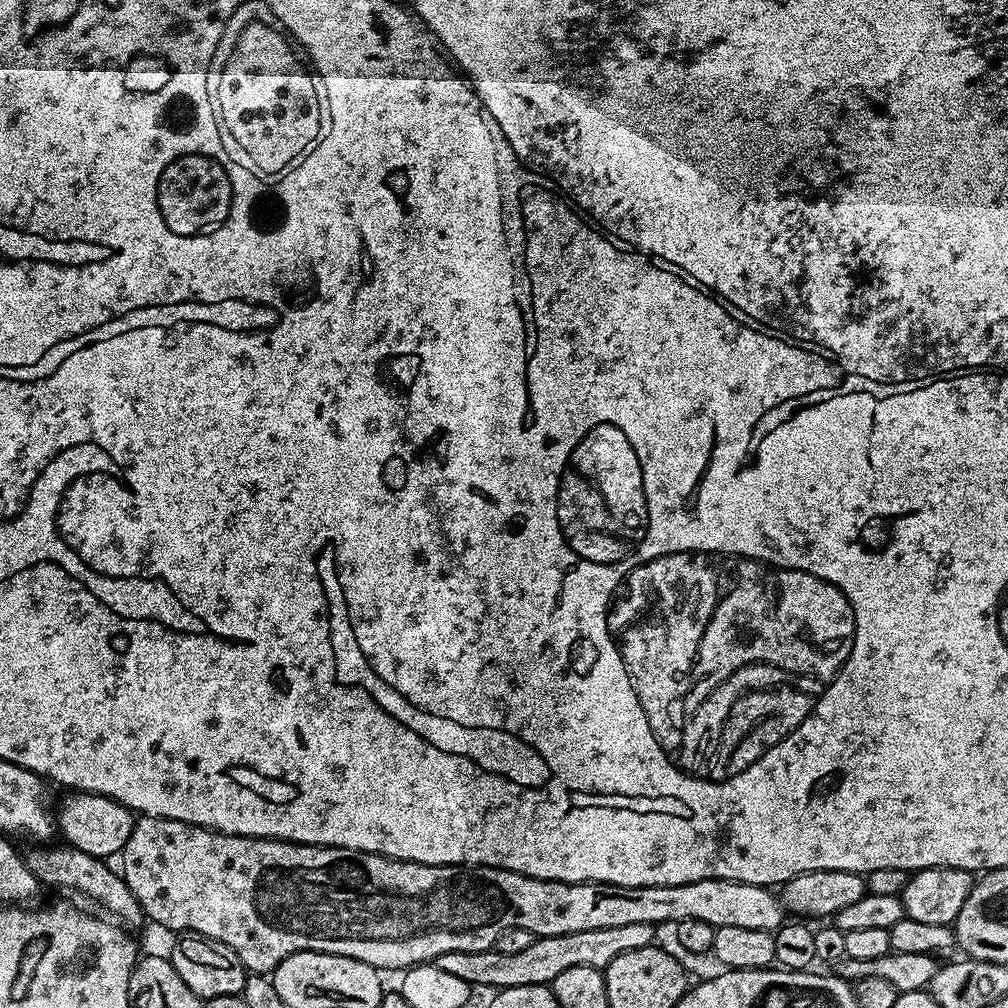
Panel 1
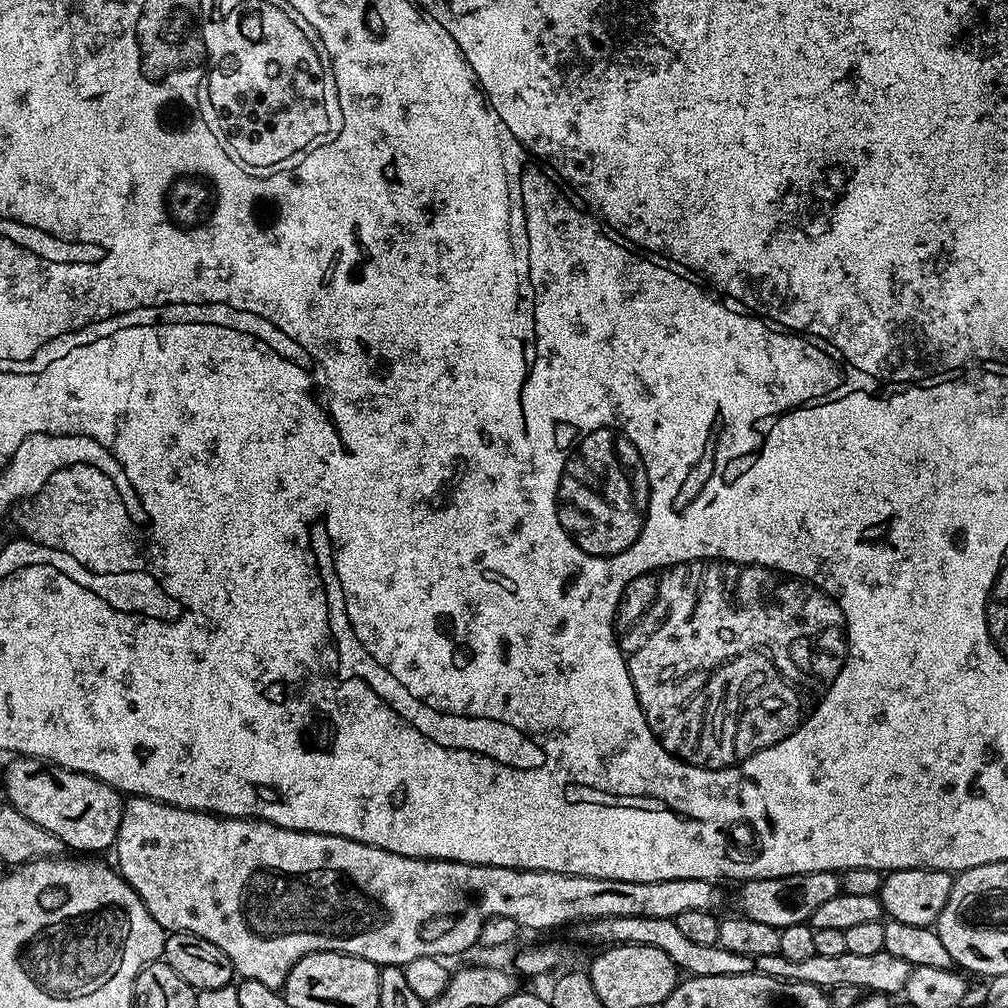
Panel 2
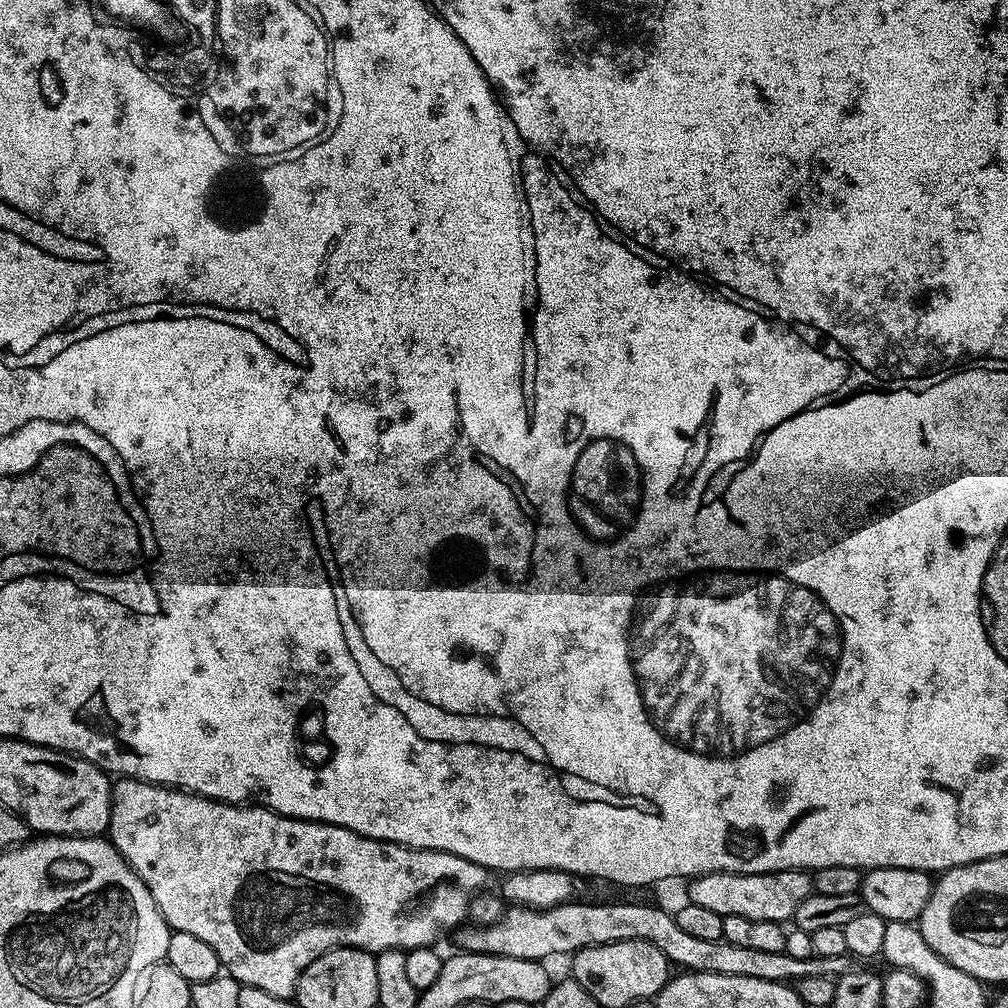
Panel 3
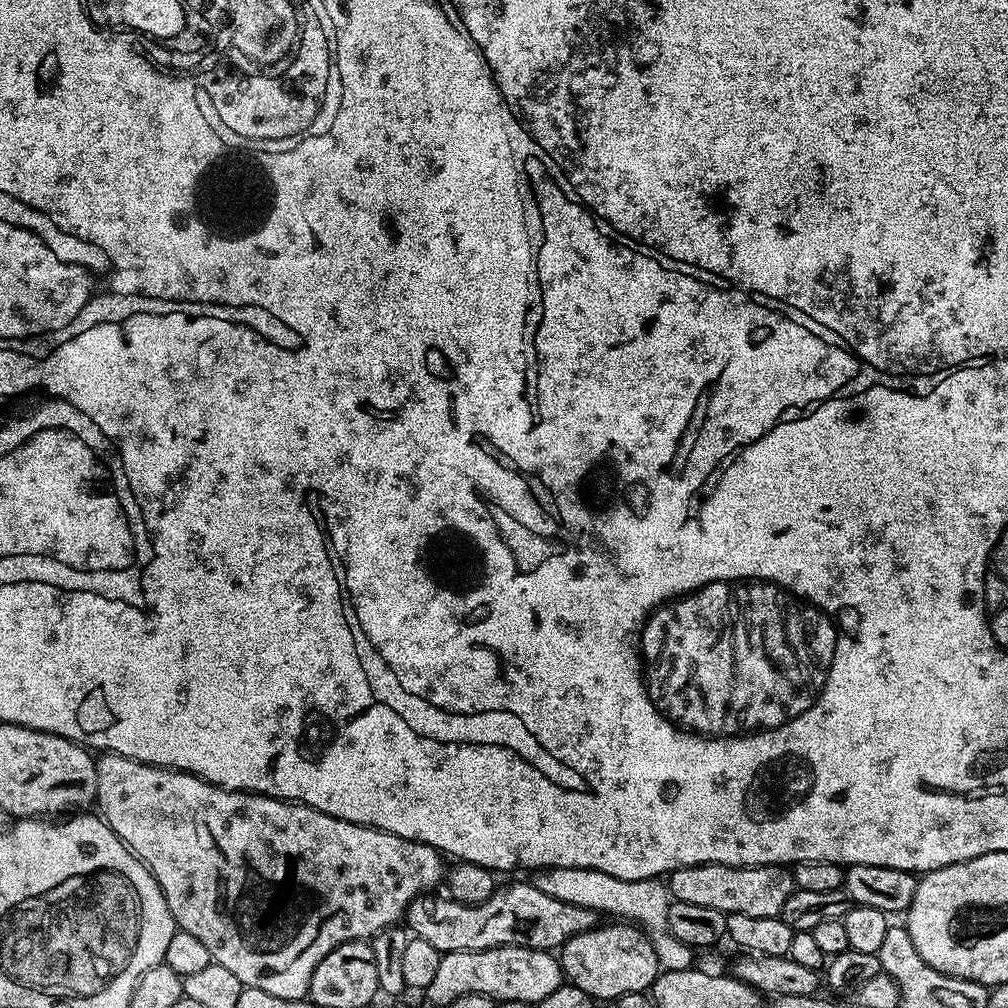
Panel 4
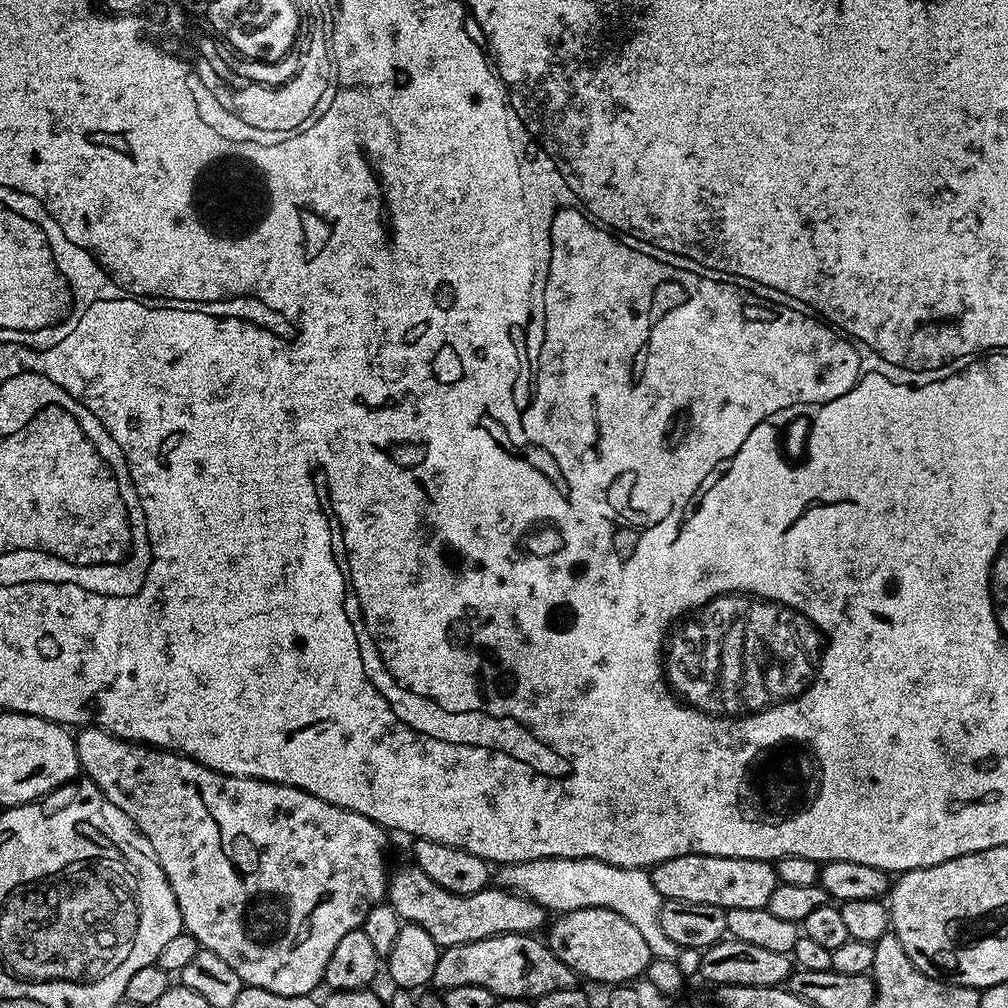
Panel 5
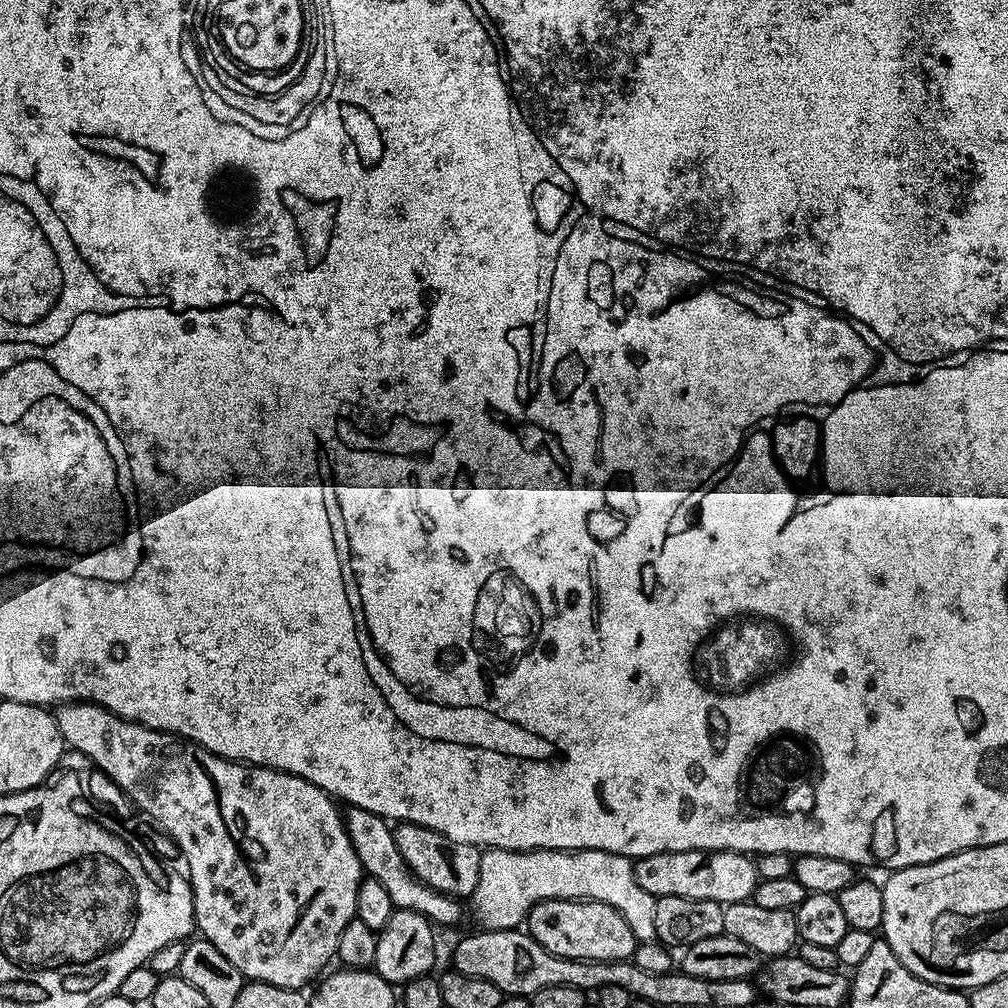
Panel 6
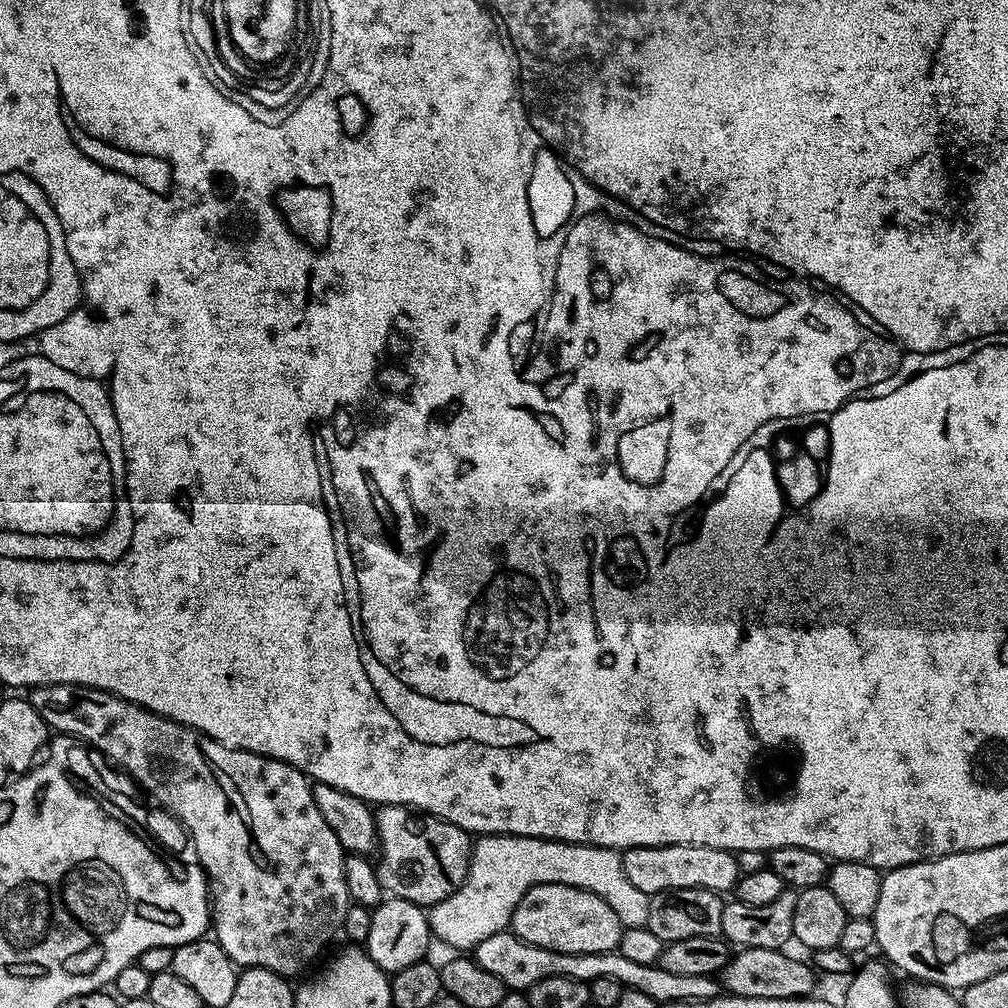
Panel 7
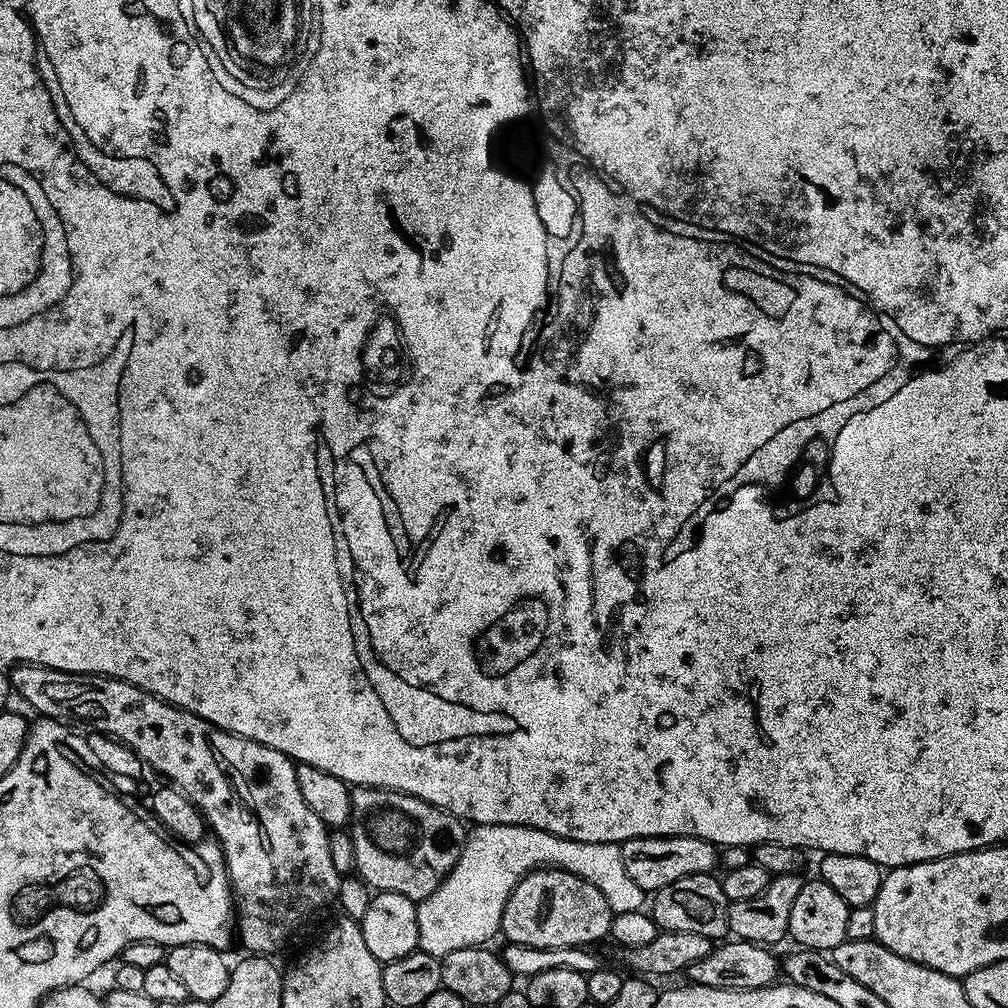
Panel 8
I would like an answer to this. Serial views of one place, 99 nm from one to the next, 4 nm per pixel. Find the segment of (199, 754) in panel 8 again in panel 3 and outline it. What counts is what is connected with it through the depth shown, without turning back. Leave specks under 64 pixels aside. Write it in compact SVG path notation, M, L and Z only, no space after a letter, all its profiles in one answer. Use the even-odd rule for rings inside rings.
M125 776L117 779L112 785L112 809L110 810L110 822L108 823L107 835L110 837L112 845L117 848L122 854L122 858L128 863L131 868L138 874L138 878L142 878L142 882L146 886L146 890L150 890L150 894L154 898L154 902L158 906L158 910L162 914L162 918L167 922L168 927L173 932L185 932L186 934L194 934L194 938L202 938L202 942L207 942L209 946L214 946L214 954L218 954L223 971L229 976L233 976L239 984L249 984L250 986L258 986L258 990L266 990L266 994L274 994L274 998L293 999L296 994L296 983L302 974L302 970L306 970L306 966L310 966L310 962L314 962L314 958L318 958L323 952L329 952L332 948L361 948L364 952L378 953L385 952L391 948L431 948L444 935L455 933L468 920L468 907L470 902L476 897L478 892L485 891L484 884L490 877L489 869L478 866L474 862L470 862L461 856L455 856L449 852L435 852L434 850L426 850L425 848L408 848L405 844L395 844L394 842L386 842L385 840L375 840L374 838L366 838L362 834L358 834L354 830L346 830L342 826L334 826L333 824L323 824L322 822L314 822L313 820L299 820L298 818L290 818L283 816L277 812L271 812L268 808L253 806L251 803L246 804L223 804L221 800L211 800L205 796L199 796L196 792L185 792L182 788L168 788L164 784L151 784L145 780L135 780L132 776Z

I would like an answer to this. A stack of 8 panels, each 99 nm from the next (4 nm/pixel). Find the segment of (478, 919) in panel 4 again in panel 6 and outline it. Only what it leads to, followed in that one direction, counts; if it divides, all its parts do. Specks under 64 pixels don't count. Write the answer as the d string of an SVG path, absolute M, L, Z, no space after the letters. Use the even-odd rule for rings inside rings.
M349 807L347 811L343 813L344 825L346 834L354 846L354 854L358 854L358 862L364 867L365 873L378 878L378 883L390 893L393 909L417 912L436 926L456 924L466 916L465 905L463 908L460 905L463 903L457 897L436 892L408 869L406 860L402 858L402 850L398 850L396 833L389 821L378 814L370 814L370 810Z

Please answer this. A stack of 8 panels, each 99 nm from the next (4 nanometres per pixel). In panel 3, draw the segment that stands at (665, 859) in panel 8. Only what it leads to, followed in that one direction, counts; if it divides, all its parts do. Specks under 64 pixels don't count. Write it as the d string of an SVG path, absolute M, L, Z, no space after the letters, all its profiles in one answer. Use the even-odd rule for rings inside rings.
M807 871L759 872L742 874L741 872L711 872L695 877L688 888L687 899L691 903L714 910L719 916L741 916L754 918L758 922L784 924L791 921L792 915L802 906L807 896L814 891L814 880Z

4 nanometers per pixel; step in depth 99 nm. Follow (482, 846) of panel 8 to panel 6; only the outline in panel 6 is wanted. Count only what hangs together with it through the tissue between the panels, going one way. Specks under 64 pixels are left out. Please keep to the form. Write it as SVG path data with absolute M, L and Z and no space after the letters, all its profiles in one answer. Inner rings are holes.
M490 848L480 853L478 886L474 886L470 897L470 916L484 930L516 930L527 921L528 909L539 900L597 900L614 906L626 918L637 941L656 940L656 897L638 886L635 869L633 857L610 854L606 850L581 848L559 852L539 848L533 852L515 852Z

